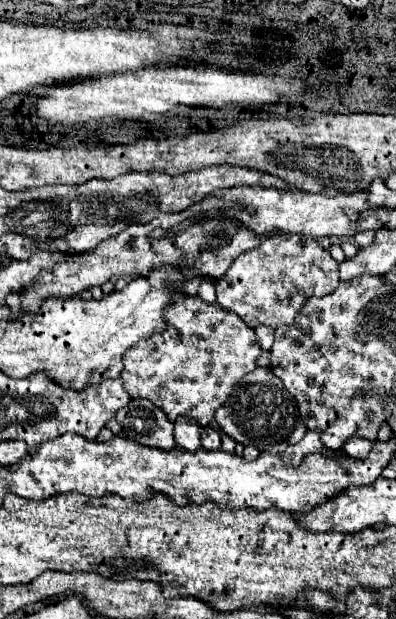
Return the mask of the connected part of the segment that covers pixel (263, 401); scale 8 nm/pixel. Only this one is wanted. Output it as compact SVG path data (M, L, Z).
M255 368L249 376L245 376L245 380L233 388L229 404L217 410L215 420L221 432L231 436L235 442L243 446L251 444L259 452L269 454L281 454L289 444L297 444L301 436L307 434L295 398L287 392L281 378L277 378L271 368Z

